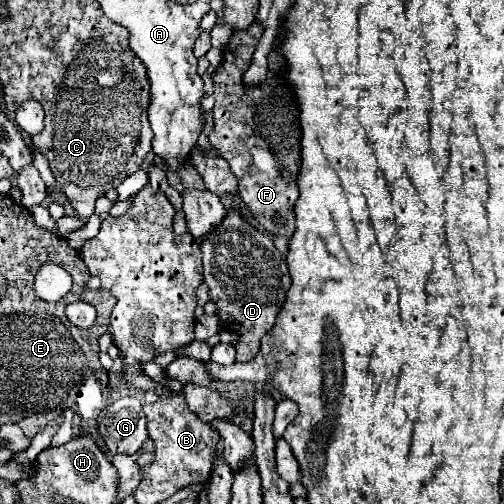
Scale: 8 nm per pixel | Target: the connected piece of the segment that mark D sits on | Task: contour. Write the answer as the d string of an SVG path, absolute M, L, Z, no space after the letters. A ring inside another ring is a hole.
M228 209L222 223L202 239L204 283L210 287L210 299L216 303L216 319L224 329L238 335L232 343L236 361L248 363L260 349L260 339L274 327L280 307L290 289L290 273L282 253L274 247L268 233L252 227L240 209Z

